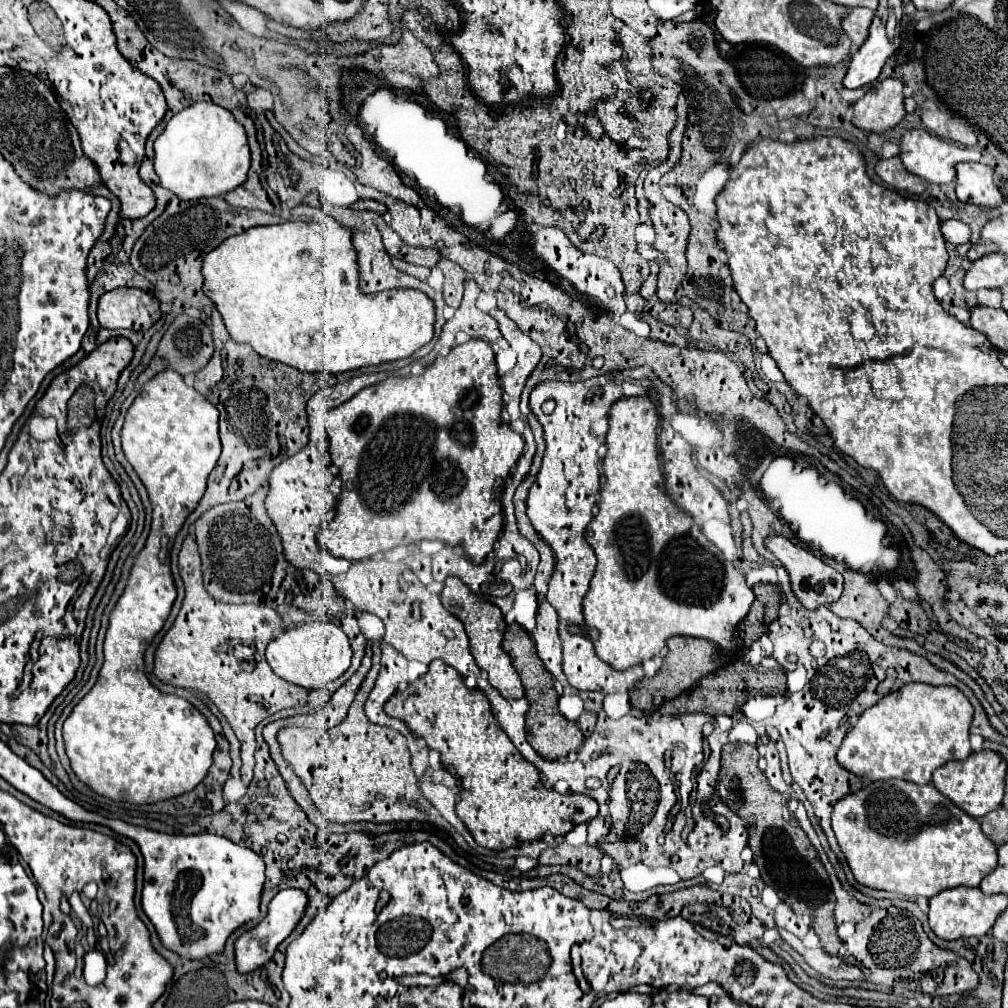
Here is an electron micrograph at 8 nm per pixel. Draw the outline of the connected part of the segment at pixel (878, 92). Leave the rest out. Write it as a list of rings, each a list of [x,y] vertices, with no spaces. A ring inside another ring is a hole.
[[[897,77],[873,83],[873,87],[853,103],[853,125],[871,133],[883,133],[895,127],[905,117],[903,87],[905,83]]]

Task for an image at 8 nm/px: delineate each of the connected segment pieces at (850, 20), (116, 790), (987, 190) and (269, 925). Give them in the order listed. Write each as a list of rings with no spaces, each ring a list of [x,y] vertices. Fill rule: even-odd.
[[[847,7],[845,11],[847,11],[847,15],[841,21],[841,29],[851,37],[853,47],[857,49],[863,45],[863,41],[867,37],[867,29],[873,19],[873,11],[867,7]]]
[[[169,369],[157,373],[143,385],[141,393],[135,397],[125,415],[125,425],[121,431],[123,451],[149,491],[149,499],[153,505],[151,533],[145,549],[137,555],[127,587],[111,613],[109,629],[105,635],[105,663],[99,671],[99,679],[63,723],[65,751],[71,761],[71,769],[95,793],[115,801],[127,799],[129,803],[143,805],[189,793],[205,779],[213,761],[211,755],[215,751],[215,735],[207,719],[187,699],[165,695],[149,683],[143,671],[143,653],[153,637],[163,629],[177,597],[171,577],[171,561],[167,555],[183,521],[205,495],[207,477],[221,455],[217,419],[217,409],[201,393],[185,385],[181,375]]]
[[[983,163],[957,165],[957,199],[979,207],[1001,207],[1005,201],[993,181],[993,169]]]
[[[283,889],[283,891],[279,891],[279,893],[271,899],[271,903],[269,903],[269,913],[267,913],[267,917],[265,917],[259,925],[255,925],[253,929],[245,931],[245,933],[235,941],[235,961],[237,961],[239,973],[249,973],[249,971],[253,971],[253,969],[265,965],[265,963],[273,957],[277,945],[279,945],[285,937],[289,937],[289,933],[291,933],[291,931],[295,929],[295,925],[301,921],[303,913],[305,913],[305,907],[307,907],[307,895],[305,895],[301,889]]]

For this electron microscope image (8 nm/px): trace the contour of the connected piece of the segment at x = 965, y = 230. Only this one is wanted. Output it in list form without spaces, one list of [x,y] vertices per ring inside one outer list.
[[[947,219],[943,221],[943,237],[955,247],[965,245],[969,241],[969,227],[959,219]]]

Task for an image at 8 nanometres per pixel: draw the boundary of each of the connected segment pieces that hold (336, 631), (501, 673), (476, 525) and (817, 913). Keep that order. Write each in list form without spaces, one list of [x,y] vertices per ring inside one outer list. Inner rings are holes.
[[[307,621],[285,629],[281,635],[269,641],[267,661],[271,669],[285,681],[305,687],[307,691],[319,689],[343,675],[351,665],[349,637],[331,621]]]
[[[451,575],[445,579],[445,587],[441,591],[441,601],[443,607],[447,611],[451,611],[455,617],[459,617],[465,625],[469,643],[471,643],[471,653],[475,657],[475,663],[479,665],[479,669],[483,669],[489,675],[489,683],[505,697],[505,699],[519,699],[525,695],[525,689],[521,685],[521,679],[517,675],[517,671],[511,665],[509,655],[503,651],[501,643],[503,643],[503,633],[505,633],[505,619],[503,613],[497,605],[479,599],[459,577]]]
[[[471,339],[471,341],[463,343],[463,345],[453,347],[445,357],[439,355],[439,357],[425,369],[425,375],[419,375],[419,377],[397,377],[397,375],[393,375],[393,377],[389,377],[389,379],[385,379],[385,381],[377,383],[377,385],[371,385],[371,387],[361,389],[355,397],[351,397],[351,399],[345,401],[343,405],[339,405],[339,407],[327,411],[327,433],[329,433],[329,443],[331,443],[331,445],[329,445],[329,453],[331,453],[331,461],[339,467],[339,477],[341,477],[341,481],[343,481],[343,487],[341,487],[341,495],[339,495],[339,505],[337,505],[337,509],[335,509],[337,515],[335,515],[335,519],[333,519],[321,533],[319,533],[319,543],[321,543],[333,557],[345,557],[345,559],[349,559],[349,561],[359,561],[359,559],[365,559],[365,557],[373,557],[373,555],[377,555],[377,553],[385,553],[385,551],[389,551],[389,549],[393,549],[393,547],[397,547],[397,545],[407,545],[407,543],[423,541],[423,539],[439,539],[439,541],[443,541],[443,543],[447,543],[447,545],[463,545],[463,547],[467,549],[467,553],[473,557],[475,563],[483,563],[485,557],[493,551],[493,543],[497,541],[497,535],[499,535],[499,531],[503,529],[503,523],[505,523],[505,517],[503,517],[503,505],[501,505],[501,495],[503,495],[505,479],[509,477],[511,467],[517,463],[517,459],[519,459],[519,455],[521,455],[521,451],[523,451],[523,437],[517,435],[517,433],[513,433],[513,431],[509,429],[509,425],[503,425],[501,411],[503,411],[503,389],[499,387],[497,365],[495,365],[495,353],[493,353],[493,349],[489,347],[489,343],[485,343],[485,341],[481,341],[481,339]],[[407,417],[411,417],[411,419],[413,419],[413,417],[421,417],[421,419],[419,419],[419,427],[415,429],[415,421],[409,423]],[[423,449],[425,449],[425,457],[431,455],[431,461],[409,461],[409,455],[423,455]]]
[[[727,743],[723,747],[721,757],[721,771],[717,781],[717,793],[721,801],[735,811],[753,833],[749,835],[749,847],[753,851],[753,861],[761,869],[761,879],[779,891],[783,901],[797,911],[805,911],[811,915],[813,923],[811,927],[819,935],[821,947],[829,955],[837,955],[841,947],[841,939],[837,935],[837,923],[835,923],[835,895],[829,885],[829,875],[815,851],[815,847],[809,843],[805,831],[799,827],[795,815],[791,815],[787,801],[779,791],[775,791],[765,773],[757,767],[759,751],[751,743]]]

